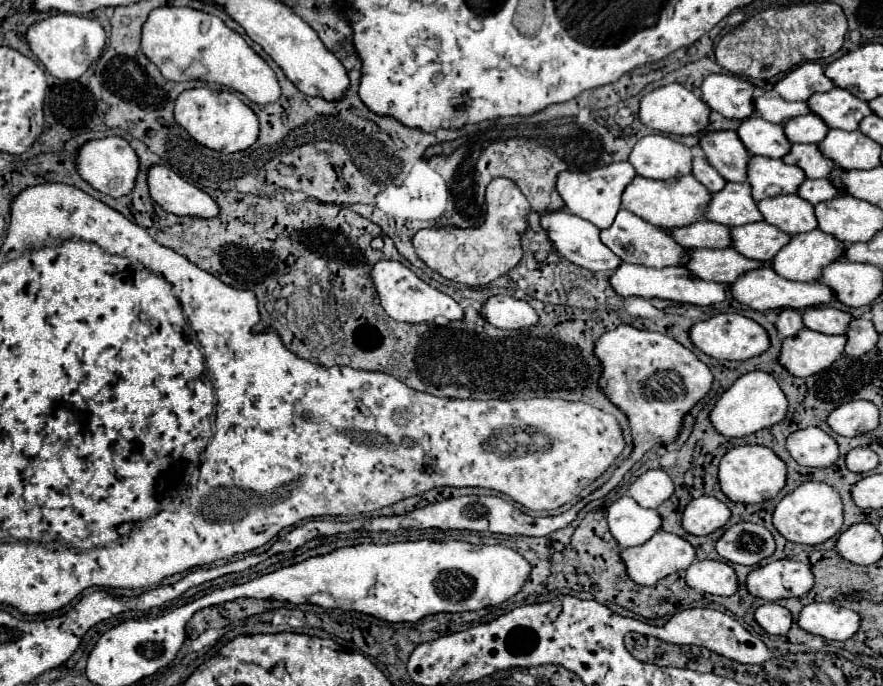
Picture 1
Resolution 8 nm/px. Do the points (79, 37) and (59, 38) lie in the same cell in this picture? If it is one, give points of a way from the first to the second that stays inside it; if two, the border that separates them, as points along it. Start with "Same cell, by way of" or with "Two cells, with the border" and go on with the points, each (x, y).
Same cell, by way of (69, 40)

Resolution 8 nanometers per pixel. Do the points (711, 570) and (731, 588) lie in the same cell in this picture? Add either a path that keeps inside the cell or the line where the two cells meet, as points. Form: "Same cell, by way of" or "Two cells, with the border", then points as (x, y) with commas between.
Same cell, by way of (721, 579)

